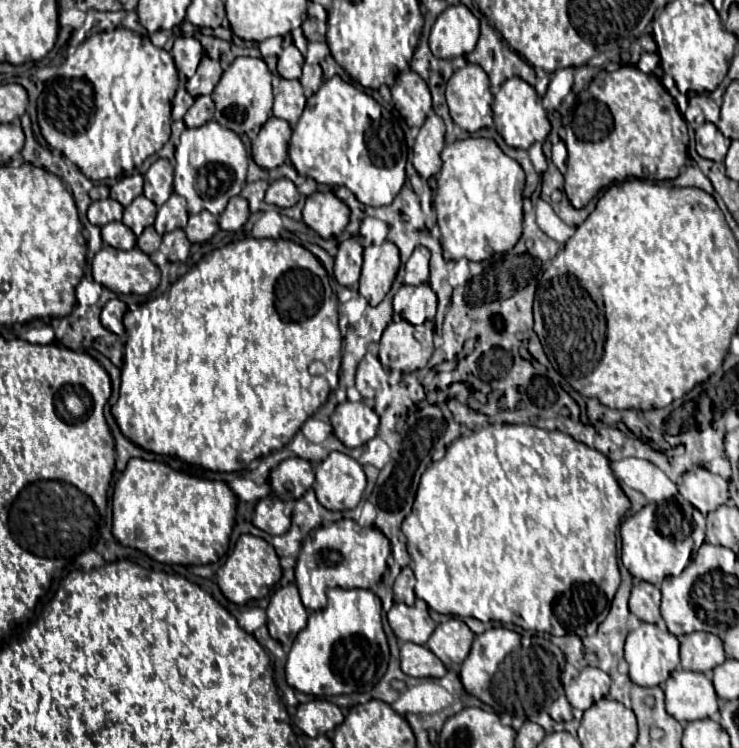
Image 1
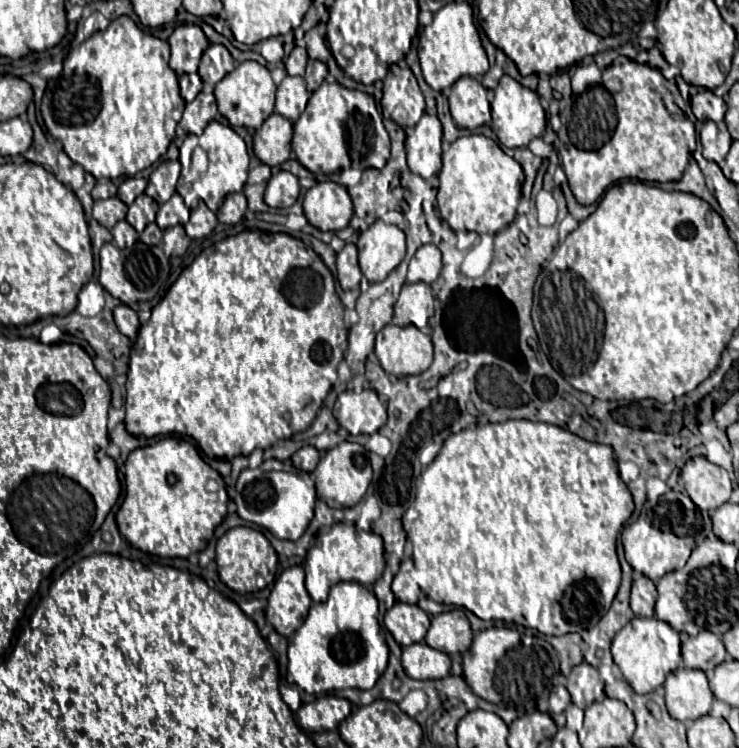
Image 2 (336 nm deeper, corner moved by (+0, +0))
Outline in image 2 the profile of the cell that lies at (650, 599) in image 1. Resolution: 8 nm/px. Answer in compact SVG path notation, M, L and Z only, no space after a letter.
M634 574L632 592L630 592L630 608L636 616L654 616L656 602L656 586L644 574Z

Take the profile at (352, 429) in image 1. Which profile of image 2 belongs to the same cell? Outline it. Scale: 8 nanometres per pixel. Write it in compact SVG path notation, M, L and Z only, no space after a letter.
M374 390L342 392L334 404L334 416L352 436L374 434L386 424L386 406Z

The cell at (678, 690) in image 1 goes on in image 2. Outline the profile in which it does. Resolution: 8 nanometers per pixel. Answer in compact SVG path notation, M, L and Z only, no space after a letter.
M678 668L674 672L668 674L666 682L664 682L664 690L666 690L666 708L670 712L672 718L686 722L686 720L696 720L700 716L706 716L712 708L712 700L714 694L710 690L710 676L714 670L710 672L702 672L702 670L688 670L688 668Z

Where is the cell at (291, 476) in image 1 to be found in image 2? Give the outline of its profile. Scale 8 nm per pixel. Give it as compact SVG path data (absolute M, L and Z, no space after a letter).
M302 446L294 456L292 456L292 462L296 468L300 470L306 470L306 472L312 472L316 468L320 460L320 452L314 448L314 446Z

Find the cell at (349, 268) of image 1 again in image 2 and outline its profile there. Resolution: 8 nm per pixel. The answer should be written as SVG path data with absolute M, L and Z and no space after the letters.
M348 242L342 248L342 252L338 252L336 268L338 268L338 282L340 282L342 290L352 290L360 284L362 272L358 266L358 252L356 252L356 246L352 242Z

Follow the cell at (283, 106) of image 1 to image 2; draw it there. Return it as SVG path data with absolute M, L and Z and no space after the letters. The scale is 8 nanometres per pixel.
M286 76L276 92L276 112L296 122L308 102L306 82L300 76Z

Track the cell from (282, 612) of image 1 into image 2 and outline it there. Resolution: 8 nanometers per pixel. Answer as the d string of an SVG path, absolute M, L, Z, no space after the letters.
M290 566L278 576L270 592L265 615L278 634L290 636L306 620L310 604L312 598L306 594L302 566Z

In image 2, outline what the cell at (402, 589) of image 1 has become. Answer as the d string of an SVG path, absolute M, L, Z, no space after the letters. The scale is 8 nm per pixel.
M402 560L400 570L392 582L392 592L394 592L396 600L400 600L400 602L406 602L406 604L418 602L420 586L414 580L414 562L412 560Z

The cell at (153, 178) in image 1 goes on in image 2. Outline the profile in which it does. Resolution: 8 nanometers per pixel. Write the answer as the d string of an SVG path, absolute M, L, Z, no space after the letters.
M164 160L148 178L145 193L158 204L164 204L170 200L170 196L176 192L176 182L180 176L180 162L178 160Z

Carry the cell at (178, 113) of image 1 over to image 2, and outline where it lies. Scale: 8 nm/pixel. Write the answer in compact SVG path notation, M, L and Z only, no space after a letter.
M198 73L179 77L180 94L185 102L191 102L203 89L203 82Z

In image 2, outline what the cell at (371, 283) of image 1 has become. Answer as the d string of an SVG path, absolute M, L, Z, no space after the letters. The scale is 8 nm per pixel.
M376 220L358 236L358 256L368 282L384 280L406 254L406 236L398 226Z

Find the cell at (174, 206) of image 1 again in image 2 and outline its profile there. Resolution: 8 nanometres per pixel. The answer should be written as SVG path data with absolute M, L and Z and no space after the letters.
M174 194L166 204L160 206L160 210L156 214L156 224L162 230L166 230L166 228L176 226L176 224L186 224L188 216L190 216L190 210L186 208L184 200L178 194Z

